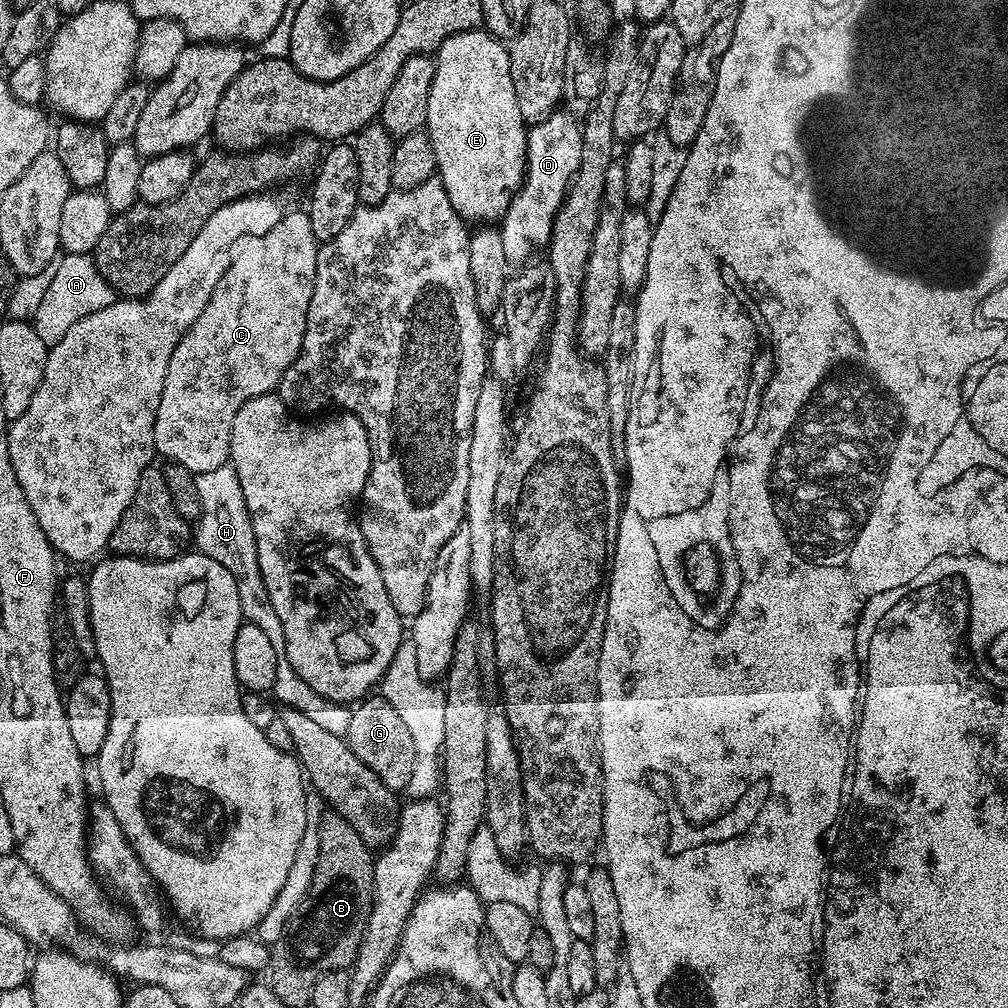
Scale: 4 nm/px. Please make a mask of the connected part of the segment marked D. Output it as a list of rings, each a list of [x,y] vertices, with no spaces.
[[[557,110],[542,122],[528,128],[528,141],[526,142],[526,166],[524,167],[524,181],[520,188],[513,192],[512,201],[502,219],[498,229],[502,238],[503,249],[509,265],[520,266],[529,261],[535,248],[543,249],[552,238],[554,218],[562,206],[564,196],[568,192],[568,183],[574,178],[578,166],[582,162],[582,134],[584,133],[581,121],[569,112]]]

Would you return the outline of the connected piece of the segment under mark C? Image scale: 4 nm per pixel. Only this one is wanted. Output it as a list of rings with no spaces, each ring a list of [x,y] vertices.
[[[300,210],[300,212],[285,211],[278,226],[274,226],[274,230],[266,230],[266,234],[261,236],[249,236],[235,249],[226,274],[222,274],[218,286],[214,286],[214,294],[210,294],[210,302],[206,302],[206,310],[202,310],[202,314],[198,314],[194,326],[190,326],[190,330],[186,330],[182,342],[178,342],[178,346],[174,346],[174,354],[170,354],[170,366],[166,370],[166,382],[162,386],[162,398],[158,402],[158,414],[154,418],[156,451],[161,457],[165,456],[163,458],[165,461],[186,466],[186,470],[190,470],[194,474],[206,470],[218,470],[218,466],[229,463],[228,451],[230,450],[230,434],[232,433],[234,414],[238,414],[238,410],[242,410],[242,406],[246,402],[250,402],[250,398],[275,393],[279,389],[282,374],[286,374],[286,370],[292,365],[294,358],[298,358],[302,338],[306,334],[306,314],[310,310],[310,298],[314,294],[317,251],[318,241],[314,238],[314,230],[310,230],[310,218],[307,211],[304,210]]]

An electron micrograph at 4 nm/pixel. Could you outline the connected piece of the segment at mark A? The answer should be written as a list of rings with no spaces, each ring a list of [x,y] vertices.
[[[66,253],[53,281],[44,292],[42,303],[33,316],[32,325],[44,344],[52,347],[61,340],[66,331],[70,330],[74,322],[80,321],[87,314],[105,309],[106,306],[112,305],[115,299],[115,289],[106,283],[91,255]]]

